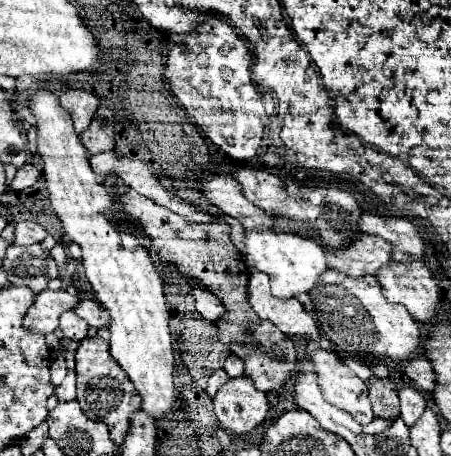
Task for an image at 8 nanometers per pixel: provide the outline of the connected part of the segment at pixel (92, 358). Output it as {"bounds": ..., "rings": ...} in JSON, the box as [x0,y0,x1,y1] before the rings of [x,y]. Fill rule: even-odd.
{"bounds":[76,336,142,426],"rings":[[[100,336],[86,338],[80,342],[76,350],[76,380],[78,380],[76,400],[90,420],[100,420],[108,426],[130,426],[130,414],[140,410],[142,398],[138,396],[128,376],[122,372],[122,368],[116,364],[116,360],[110,356],[108,342],[102,340]]]}

